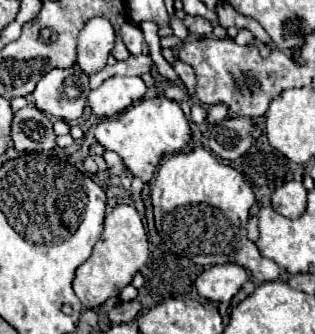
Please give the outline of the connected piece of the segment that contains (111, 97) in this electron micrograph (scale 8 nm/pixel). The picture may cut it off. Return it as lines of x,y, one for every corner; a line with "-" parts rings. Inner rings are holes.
109,77
99,89
89,93
89,105
97,117
113,117
145,95
141,77

